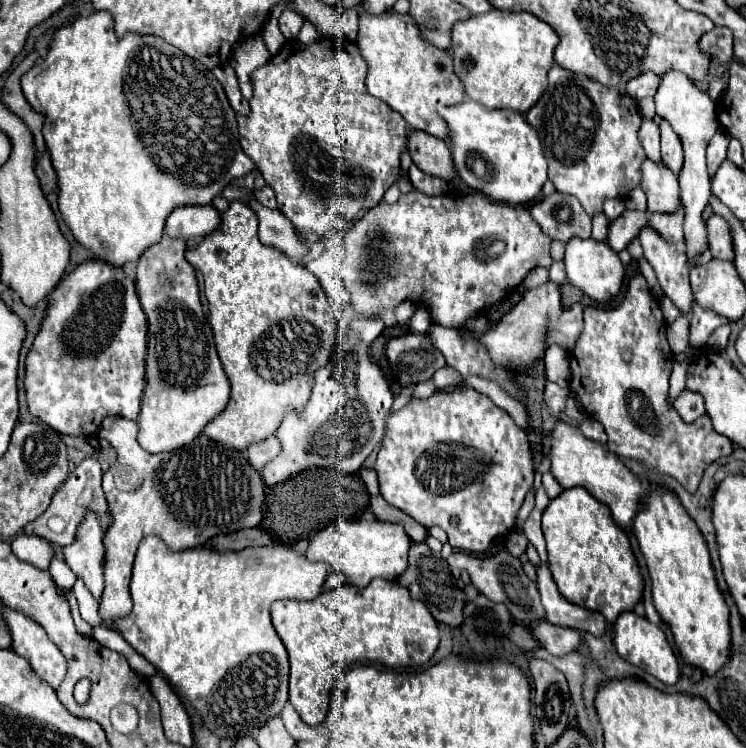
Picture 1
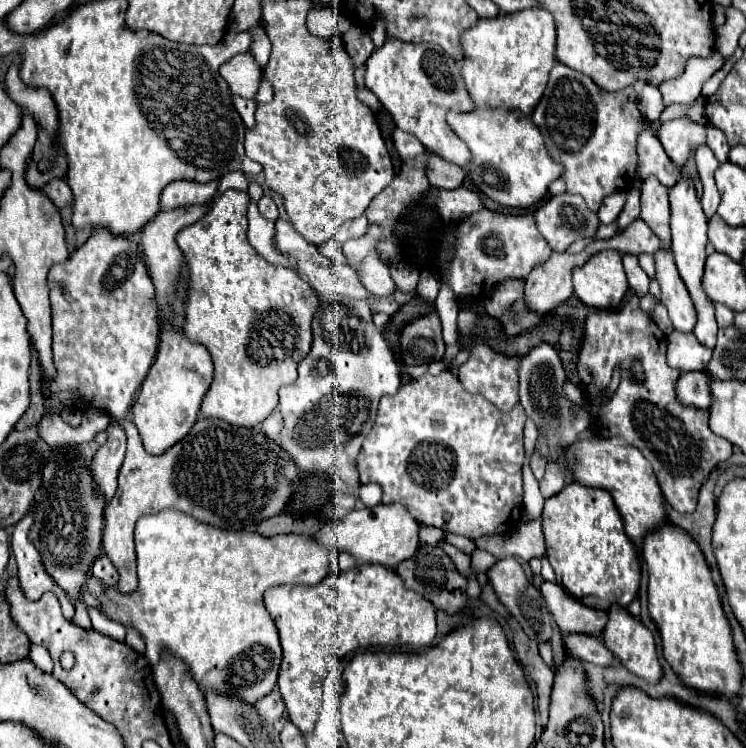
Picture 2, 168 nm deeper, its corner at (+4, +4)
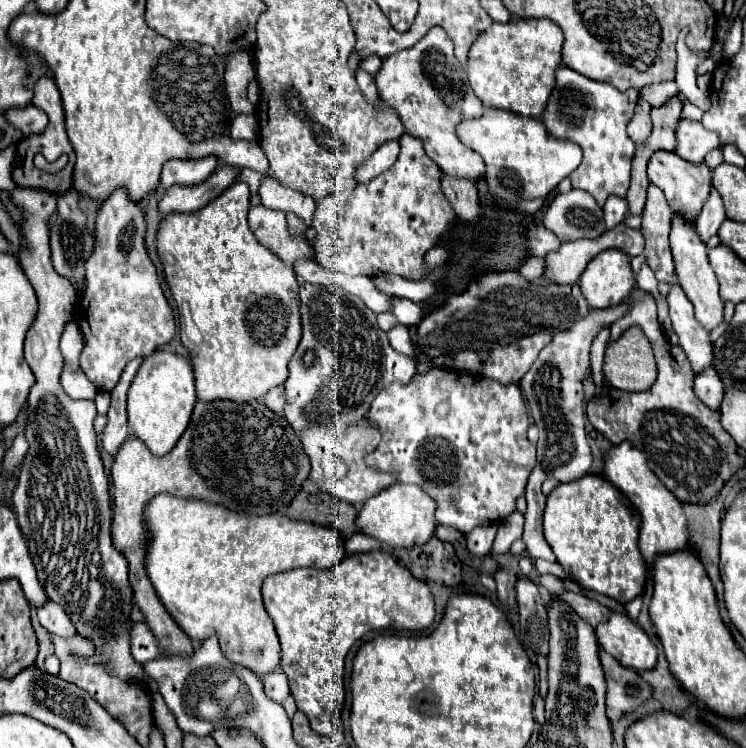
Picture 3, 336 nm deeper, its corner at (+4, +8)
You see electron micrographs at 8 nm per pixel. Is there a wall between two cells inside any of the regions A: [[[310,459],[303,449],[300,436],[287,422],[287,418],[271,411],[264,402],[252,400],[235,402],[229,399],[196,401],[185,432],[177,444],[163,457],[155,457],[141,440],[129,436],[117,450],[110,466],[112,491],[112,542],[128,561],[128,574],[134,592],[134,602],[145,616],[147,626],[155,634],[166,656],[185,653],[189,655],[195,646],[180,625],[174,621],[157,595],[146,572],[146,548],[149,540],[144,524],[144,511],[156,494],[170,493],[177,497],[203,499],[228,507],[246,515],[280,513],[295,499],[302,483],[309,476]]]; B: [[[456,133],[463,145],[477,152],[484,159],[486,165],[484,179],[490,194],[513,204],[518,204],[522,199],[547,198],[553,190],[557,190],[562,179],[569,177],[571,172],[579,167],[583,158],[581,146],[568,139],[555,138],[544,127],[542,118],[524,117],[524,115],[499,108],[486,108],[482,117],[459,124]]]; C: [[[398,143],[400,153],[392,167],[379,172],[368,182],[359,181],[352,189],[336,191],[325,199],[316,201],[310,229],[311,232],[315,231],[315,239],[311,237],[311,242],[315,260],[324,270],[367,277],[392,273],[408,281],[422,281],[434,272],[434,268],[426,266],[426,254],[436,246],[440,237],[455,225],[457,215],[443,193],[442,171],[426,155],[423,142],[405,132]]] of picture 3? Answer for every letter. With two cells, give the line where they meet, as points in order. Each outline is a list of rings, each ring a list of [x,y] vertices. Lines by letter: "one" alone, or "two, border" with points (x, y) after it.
A: one
B: one
C: one

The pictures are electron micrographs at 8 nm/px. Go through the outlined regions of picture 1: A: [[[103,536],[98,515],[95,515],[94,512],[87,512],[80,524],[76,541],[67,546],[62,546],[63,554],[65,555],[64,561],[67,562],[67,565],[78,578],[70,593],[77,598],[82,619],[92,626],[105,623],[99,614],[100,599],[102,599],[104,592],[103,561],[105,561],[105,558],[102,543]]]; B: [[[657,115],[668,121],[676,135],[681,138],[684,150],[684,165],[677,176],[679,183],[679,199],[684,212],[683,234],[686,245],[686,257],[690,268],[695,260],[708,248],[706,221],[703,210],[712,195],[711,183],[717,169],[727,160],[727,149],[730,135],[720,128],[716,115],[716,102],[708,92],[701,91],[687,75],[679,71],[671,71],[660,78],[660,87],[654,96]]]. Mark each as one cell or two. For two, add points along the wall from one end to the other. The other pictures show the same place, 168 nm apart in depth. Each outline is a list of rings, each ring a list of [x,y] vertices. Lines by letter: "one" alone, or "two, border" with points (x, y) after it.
A: two, border (78, 578), (86, 589), (99, 600)
B: two, border (720, 128), (712, 135), (705, 149), (706, 170), (711, 178)

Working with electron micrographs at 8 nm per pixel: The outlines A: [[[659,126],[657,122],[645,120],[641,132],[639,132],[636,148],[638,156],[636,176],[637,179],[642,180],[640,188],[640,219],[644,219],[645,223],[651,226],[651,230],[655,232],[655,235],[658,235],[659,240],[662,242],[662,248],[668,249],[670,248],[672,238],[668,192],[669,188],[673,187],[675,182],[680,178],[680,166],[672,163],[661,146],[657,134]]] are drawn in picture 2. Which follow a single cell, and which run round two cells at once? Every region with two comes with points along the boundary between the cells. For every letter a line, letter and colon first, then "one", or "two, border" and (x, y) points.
A: two, border (642, 180), (649, 174), (652, 174), (668, 188)

